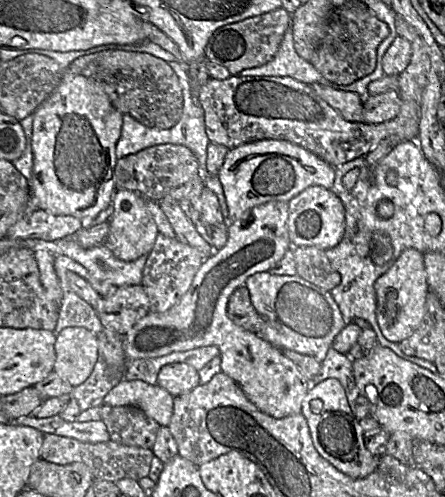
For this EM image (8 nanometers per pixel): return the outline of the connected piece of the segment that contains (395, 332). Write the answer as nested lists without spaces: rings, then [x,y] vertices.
[[[414,248],[405,249],[386,273],[374,284],[376,292],[376,318],[383,336],[394,343],[410,337],[419,327],[426,312],[429,292],[424,254]]]

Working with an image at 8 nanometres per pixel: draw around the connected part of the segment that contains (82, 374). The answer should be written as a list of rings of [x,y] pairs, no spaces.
[[[84,327],[64,328],[57,335],[55,352],[54,371],[77,387],[91,375],[99,358],[98,334]]]

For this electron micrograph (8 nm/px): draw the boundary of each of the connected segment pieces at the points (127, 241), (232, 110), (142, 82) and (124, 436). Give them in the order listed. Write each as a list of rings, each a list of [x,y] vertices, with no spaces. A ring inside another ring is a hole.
[[[116,190],[113,196],[114,212],[109,219],[110,230],[106,244],[119,259],[130,262],[152,250],[158,235],[157,225],[146,206],[146,198],[135,191]]]
[[[231,75],[225,80],[209,78],[199,89],[196,99],[204,112],[205,132],[209,141],[228,149],[264,139],[285,140],[303,147],[335,167],[364,157],[383,139],[391,136],[397,136],[402,141],[417,141],[419,120],[397,116],[378,124],[346,121],[315,93],[311,85],[291,77]]]
[[[106,49],[76,58],[70,63],[67,70],[96,80],[118,111],[131,115],[145,126],[168,129],[173,127],[182,115],[183,96],[177,75],[166,61],[151,54]]]
[[[102,405],[102,421],[106,424],[110,440],[126,446],[152,449],[160,425],[135,406]]]

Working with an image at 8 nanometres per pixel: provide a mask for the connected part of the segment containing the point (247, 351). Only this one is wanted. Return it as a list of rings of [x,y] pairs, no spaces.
[[[271,201],[251,209],[247,220],[227,221],[227,243],[206,259],[196,273],[189,290],[177,304],[162,313],[148,313],[125,334],[125,353],[129,360],[155,358],[172,352],[187,351],[203,346],[216,346],[221,356],[221,372],[232,378],[247,398],[262,412],[283,418],[301,413],[302,401],[311,382],[278,349],[259,334],[236,325],[227,314],[231,294],[245,284],[246,279],[257,272],[269,271],[292,248],[288,235],[288,202]]]

